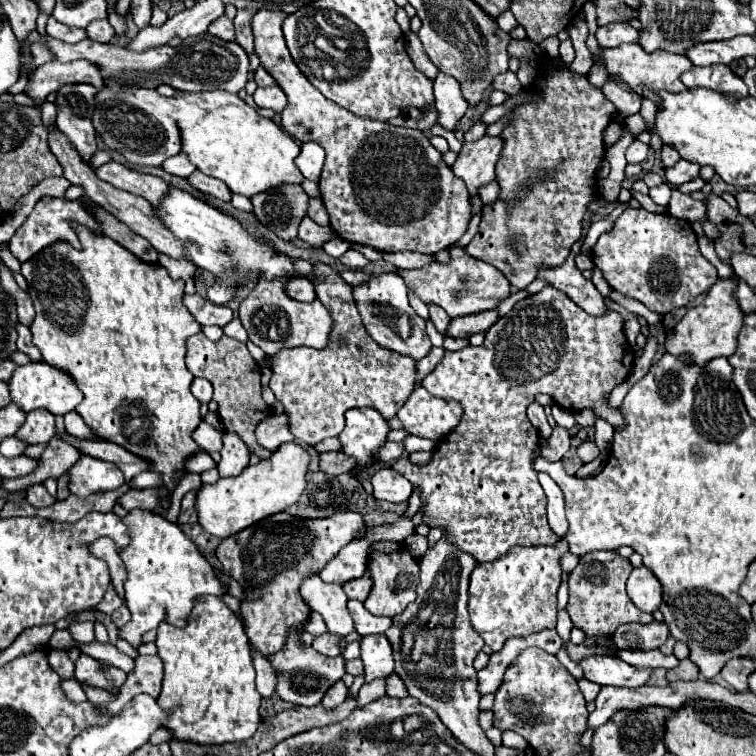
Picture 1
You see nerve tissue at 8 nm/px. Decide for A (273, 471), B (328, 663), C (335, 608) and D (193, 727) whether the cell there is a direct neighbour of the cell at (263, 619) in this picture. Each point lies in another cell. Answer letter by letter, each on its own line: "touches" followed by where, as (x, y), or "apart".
A: touches (254, 523)
B: touches (286, 639)
C: touches (300, 594)
D: touches (246, 632)

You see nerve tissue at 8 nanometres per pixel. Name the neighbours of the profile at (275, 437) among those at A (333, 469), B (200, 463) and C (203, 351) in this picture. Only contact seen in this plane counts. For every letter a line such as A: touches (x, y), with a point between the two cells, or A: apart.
A: apart
B: apart
C: touches (256, 436)

